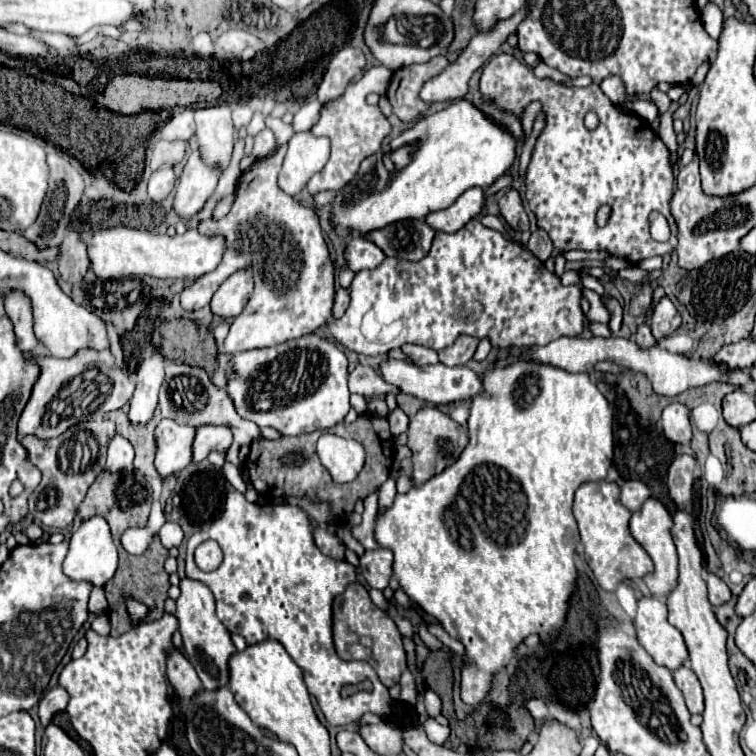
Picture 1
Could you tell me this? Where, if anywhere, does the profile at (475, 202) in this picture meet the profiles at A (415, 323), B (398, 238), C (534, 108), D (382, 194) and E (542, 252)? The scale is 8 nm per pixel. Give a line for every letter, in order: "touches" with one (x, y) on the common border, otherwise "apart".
A: touches (458, 229)
B: touches (430, 225)
C: apart
D: touches (455, 200)
E: apart

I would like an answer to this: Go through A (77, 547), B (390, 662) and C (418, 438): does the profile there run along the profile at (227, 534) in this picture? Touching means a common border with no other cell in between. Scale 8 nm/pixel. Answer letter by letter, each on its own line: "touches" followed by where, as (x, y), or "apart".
A: apart
B: touches (332, 637)
C: apart

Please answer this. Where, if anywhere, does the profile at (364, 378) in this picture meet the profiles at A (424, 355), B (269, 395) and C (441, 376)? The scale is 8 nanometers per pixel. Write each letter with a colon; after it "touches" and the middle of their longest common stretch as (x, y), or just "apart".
A: apart
B: touches (347, 381)
C: touches (389, 382)

